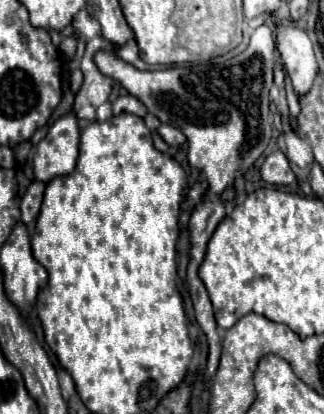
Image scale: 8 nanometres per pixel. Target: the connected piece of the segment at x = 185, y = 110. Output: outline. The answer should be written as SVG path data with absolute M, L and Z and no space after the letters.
M262 24L254 30L248 48L230 58L216 58L202 64L186 64L174 66L164 70L138 70L116 56L96 56L96 64L100 64L102 72L108 72L114 80L118 80L132 96L136 96L150 114L154 114L162 124L172 124L180 128L188 140L188 164L198 168L208 182L204 192L202 204L192 212L188 232L190 232L190 262L186 270L186 284L190 298L194 302L194 314L198 326L204 330L208 338L208 364L204 372L204 380L210 382L220 360L220 338L216 332L216 320L212 312L212 304L208 292L198 278L198 268L206 254L206 244L226 216L226 204L222 200L222 192L234 186L236 174L246 174L252 164L262 156L266 150L272 124L270 124L270 110L268 110L268 92L272 86L272 68L274 68L274 52L276 42L272 36L272 28Z

